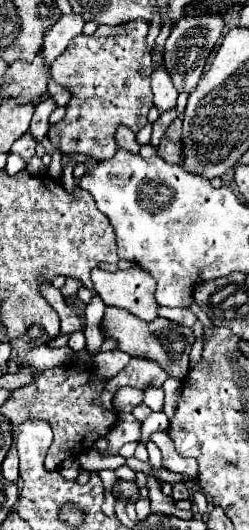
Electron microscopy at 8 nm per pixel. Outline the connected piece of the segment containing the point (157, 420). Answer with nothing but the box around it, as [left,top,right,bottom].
[142,412,170,443]

